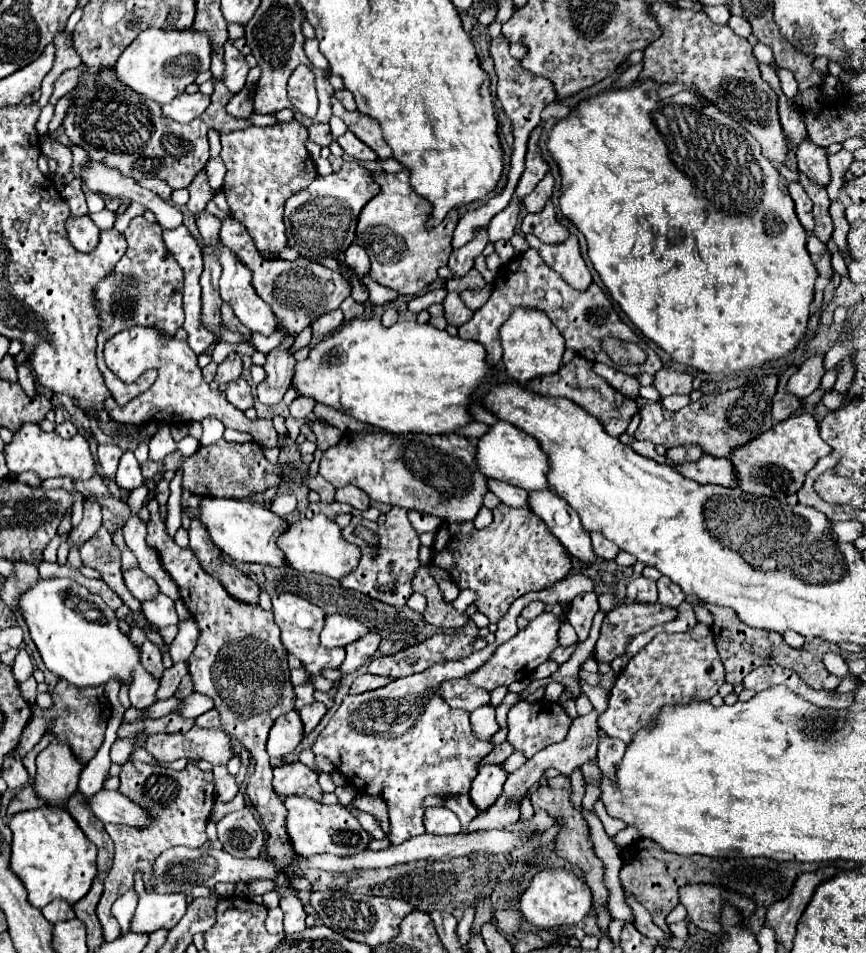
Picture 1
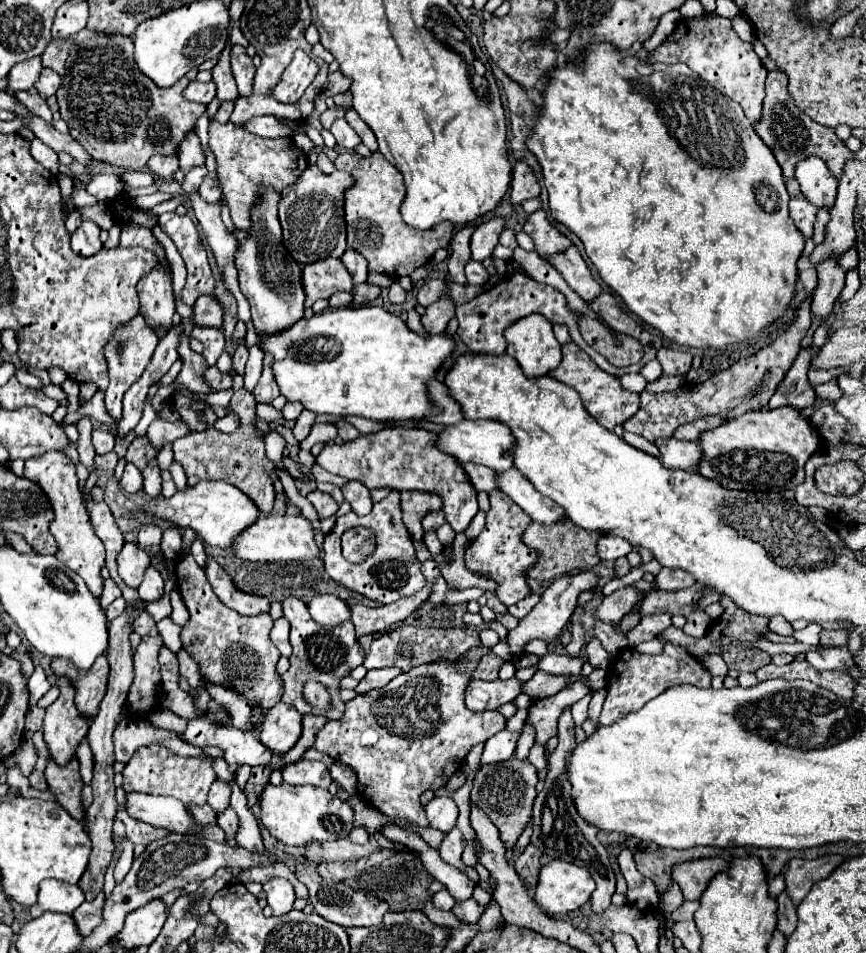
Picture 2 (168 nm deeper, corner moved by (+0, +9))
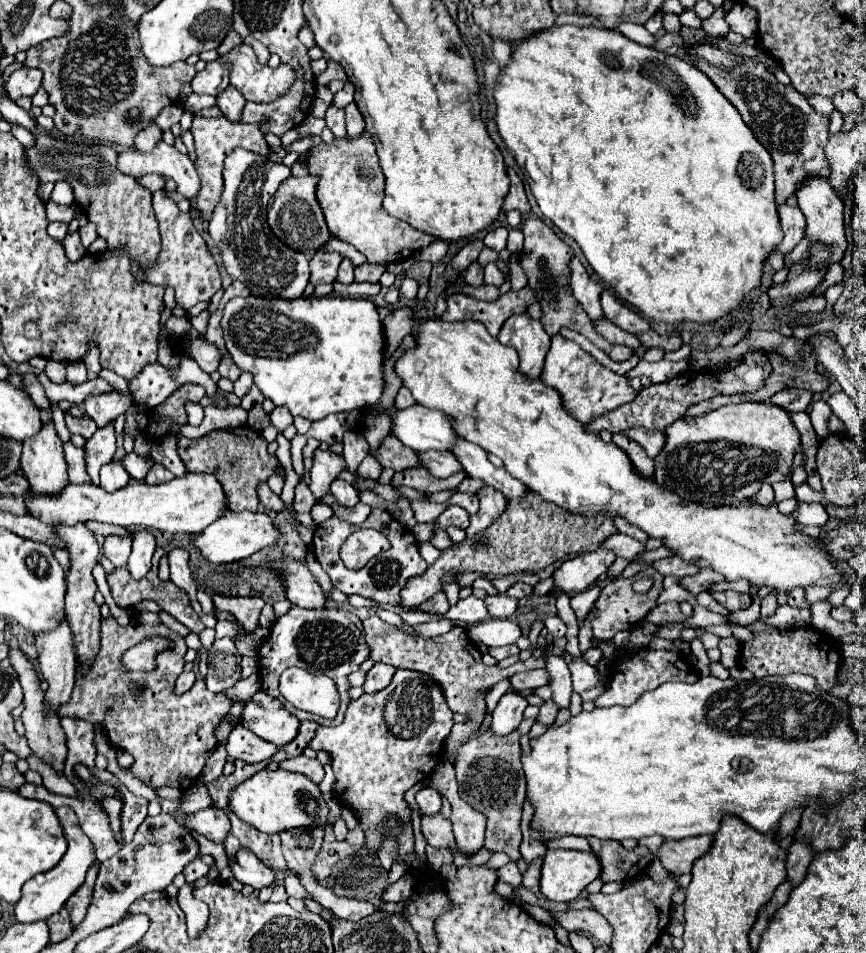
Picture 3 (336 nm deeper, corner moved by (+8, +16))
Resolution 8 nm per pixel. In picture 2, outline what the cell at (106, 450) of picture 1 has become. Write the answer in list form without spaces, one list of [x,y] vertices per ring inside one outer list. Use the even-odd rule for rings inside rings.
[[[95,429],[95,431],[91,433],[91,443],[93,443],[95,453],[103,455],[103,453],[113,451],[113,445],[115,445],[115,435],[113,435],[111,431],[105,431],[105,429]]]

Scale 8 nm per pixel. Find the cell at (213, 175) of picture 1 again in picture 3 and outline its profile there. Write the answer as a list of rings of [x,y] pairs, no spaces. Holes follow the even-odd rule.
[[[191,94],[191,96],[187,96],[187,98],[185,98],[185,102],[181,104],[181,108],[183,108],[185,112],[187,112],[187,110],[195,112],[195,110],[201,110],[203,108],[208,108],[216,105],[216,98],[213,98],[213,96],[203,96],[203,94]]]

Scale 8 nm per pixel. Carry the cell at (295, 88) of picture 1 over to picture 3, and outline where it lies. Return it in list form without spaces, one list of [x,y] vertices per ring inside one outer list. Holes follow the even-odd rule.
[[[239,44],[231,52],[219,56],[221,62],[229,64],[229,82],[243,94],[245,100],[253,102],[273,102],[287,94],[297,72],[289,64],[279,64],[279,68],[269,68],[261,64],[251,46]]]

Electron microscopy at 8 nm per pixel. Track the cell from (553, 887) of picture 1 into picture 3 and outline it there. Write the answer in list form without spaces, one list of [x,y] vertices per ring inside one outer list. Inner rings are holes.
[[[547,850],[541,868],[541,892],[547,900],[571,902],[601,872],[597,856],[577,850]]]

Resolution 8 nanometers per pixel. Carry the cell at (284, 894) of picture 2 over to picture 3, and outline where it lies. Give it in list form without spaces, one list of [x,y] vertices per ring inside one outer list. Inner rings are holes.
[[[241,848],[241,852],[237,852],[231,870],[239,882],[249,884],[255,890],[273,886],[273,882],[275,882],[273,870],[269,870],[269,866],[265,866],[261,860],[257,860],[257,856],[253,856],[253,852],[249,852],[245,848]]]

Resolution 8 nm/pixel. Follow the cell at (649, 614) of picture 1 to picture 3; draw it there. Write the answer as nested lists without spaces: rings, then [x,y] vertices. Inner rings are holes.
[[[703,568],[703,570],[699,570],[695,576],[685,576],[685,578],[681,578],[679,584],[681,584],[685,590],[689,590],[693,596],[697,596],[697,594],[701,594],[703,590],[707,590],[711,584],[723,582],[723,580],[725,580],[725,578],[723,578],[719,572],[713,572],[713,570]]]

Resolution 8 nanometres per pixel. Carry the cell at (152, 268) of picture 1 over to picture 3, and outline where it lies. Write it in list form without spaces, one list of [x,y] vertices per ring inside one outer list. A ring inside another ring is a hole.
[[[103,392],[97,396],[87,396],[85,398],[85,412],[91,420],[97,422],[97,426],[105,426],[111,420],[115,420],[119,414],[123,414],[133,400],[127,396],[121,396],[119,392]]]

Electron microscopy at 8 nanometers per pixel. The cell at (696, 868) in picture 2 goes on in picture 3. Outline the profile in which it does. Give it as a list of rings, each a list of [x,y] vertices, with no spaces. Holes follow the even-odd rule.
[[[697,836],[697,838],[685,838],[685,840],[667,840],[663,842],[659,850],[659,860],[665,870],[669,870],[673,876],[689,874],[691,866],[697,858],[705,856],[713,844],[711,836]]]

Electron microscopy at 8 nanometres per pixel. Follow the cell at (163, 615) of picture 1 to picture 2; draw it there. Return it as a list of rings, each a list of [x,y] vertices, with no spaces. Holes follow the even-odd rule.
[[[149,565],[149,567],[145,569],[143,581],[141,581],[137,593],[139,593],[139,597],[141,597],[145,603],[155,601],[155,599],[159,599],[159,597],[163,595],[163,577],[161,577],[161,573],[155,569],[155,565]]]

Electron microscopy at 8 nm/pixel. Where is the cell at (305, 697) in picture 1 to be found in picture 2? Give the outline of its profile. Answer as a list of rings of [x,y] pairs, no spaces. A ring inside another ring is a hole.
[[[289,597],[283,601],[283,617],[289,619],[291,623],[291,633],[289,633],[289,641],[291,641],[291,647],[293,647],[293,653],[289,657],[289,669],[287,673],[283,673],[283,695],[281,695],[281,701],[287,703],[287,705],[293,705],[301,715],[307,715],[311,711],[317,711],[313,709],[311,705],[305,705],[303,697],[301,697],[301,689],[305,685],[305,681],[309,679],[315,679],[319,683],[323,683],[329,693],[333,695],[333,709],[331,711],[319,711],[323,713],[327,719],[341,719],[343,711],[345,711],[345,703],[341,701],[339,697],[339,681],[349,675],[355,667],[363,665],[365,661],[365,651],[361,647],[361,643],[357,641],[357,635],[353,639],[353,635],[347,639],[345,635],[347,633],[325,633],[325,629],[321,625],[317,625],[309,611],[307,611],[307,605],[297,599],[297,597]]]

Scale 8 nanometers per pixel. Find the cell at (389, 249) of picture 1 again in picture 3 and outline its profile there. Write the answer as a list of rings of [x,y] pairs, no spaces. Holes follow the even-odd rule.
[[[363,132],[359,138],[335,138],[333,144],[313,146],[307,154],[307,164],[311,174],[319,174],[317,198],[325,212],[327,226],[331,234],[351,246],[355,246],[367,262],[377,264],[399,264],[421,248],[435,242],[435,236],[419,232],[409,224],[391,218],[383,206],[383,184],[385,176],[379,168],[379,158],[375,152],[373,138]]]

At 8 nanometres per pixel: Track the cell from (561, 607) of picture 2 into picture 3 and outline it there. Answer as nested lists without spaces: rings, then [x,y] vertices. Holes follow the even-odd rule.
[[[595,550],[563,562],[551,576],[553,590],[557,588],[565,594],[583,592],[589,586],[593,586],[601,574],[605,574],[605,570],[611,566],[613,560],[615,560],[613,552]]]

